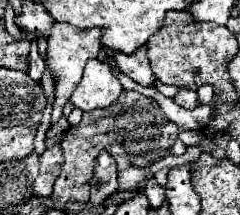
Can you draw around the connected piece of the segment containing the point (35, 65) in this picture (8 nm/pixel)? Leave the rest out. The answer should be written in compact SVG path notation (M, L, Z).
M34 36L31 43L31 51L29 54L28 74L36 82L40 83L43 73L46 69L46 63L38 52L37 39Z

